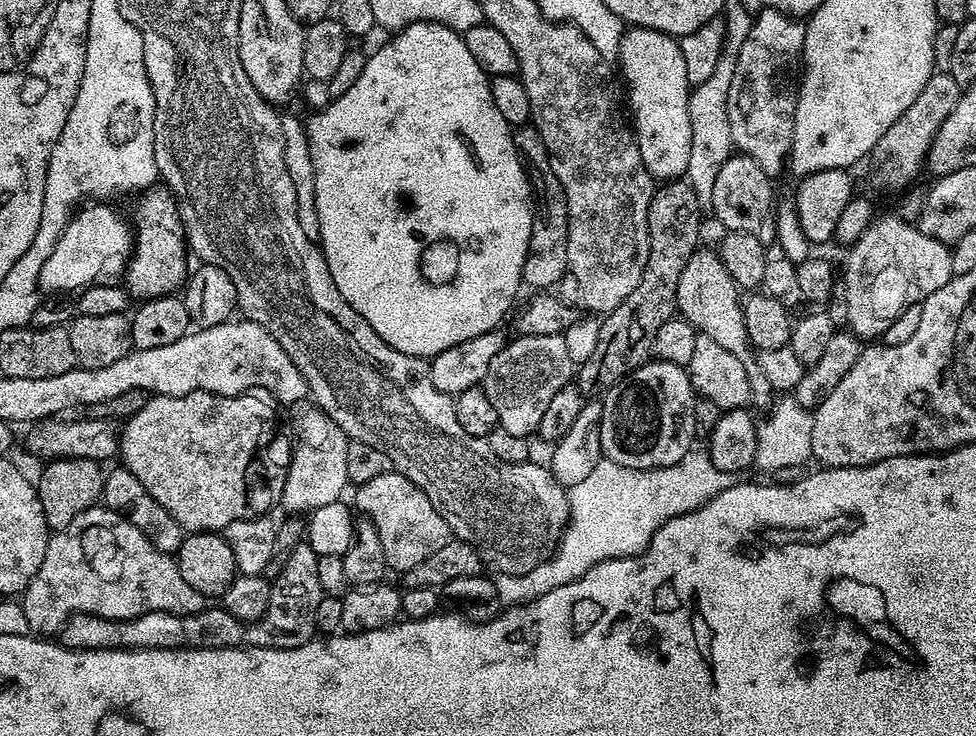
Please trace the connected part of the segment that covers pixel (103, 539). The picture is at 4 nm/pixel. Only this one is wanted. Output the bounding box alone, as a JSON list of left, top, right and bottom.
[22,506,206,634]

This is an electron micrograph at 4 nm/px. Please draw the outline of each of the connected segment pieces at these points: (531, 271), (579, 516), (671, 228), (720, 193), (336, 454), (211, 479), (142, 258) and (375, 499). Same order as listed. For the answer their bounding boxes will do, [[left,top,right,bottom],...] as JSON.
[[514,126,568,290],[495,450,733,605],[574,181,702,398],[711,154,776,246],[280,402,350,514],[118,392,272,533],[122,186,190,302],[355,470,453,574]]

